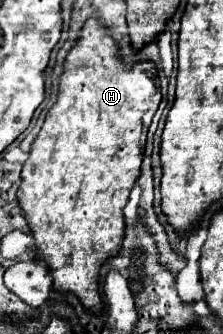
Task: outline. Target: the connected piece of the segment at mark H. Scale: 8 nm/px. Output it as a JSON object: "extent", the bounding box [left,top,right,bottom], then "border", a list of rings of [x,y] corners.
{"extent":[17,18,161,314],"border":[[[89,18],[81,30],[79,44],[73,46],[65,60],[65,70],[59,82],[59,98],[47,112],[43,128],[31,146],[17,192],[19,206],[35,238],[37,256],[45,260],[53,278],[53,288],[59,292],[73,292],[89,314],[103,312],[99,268],[107,258],[119,254],[121,240],[125,236],[123,208],[141,174],[147,130],[161,102],[153,62],[135,64],[131,70],[127,70],[127,64],[123,64],[117,50],[117,42],[109,36],[107,28],[103,28],[97,18]]]}

